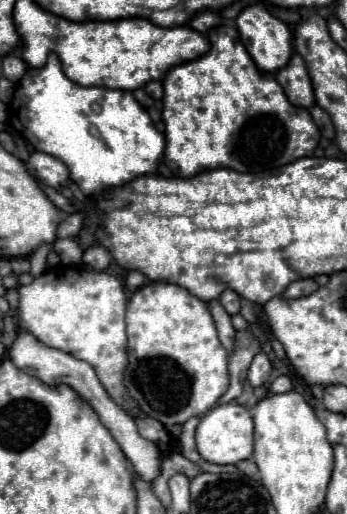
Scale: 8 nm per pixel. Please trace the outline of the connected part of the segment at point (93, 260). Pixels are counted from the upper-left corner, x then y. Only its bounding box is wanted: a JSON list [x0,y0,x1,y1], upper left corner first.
[82,247,110,271]

